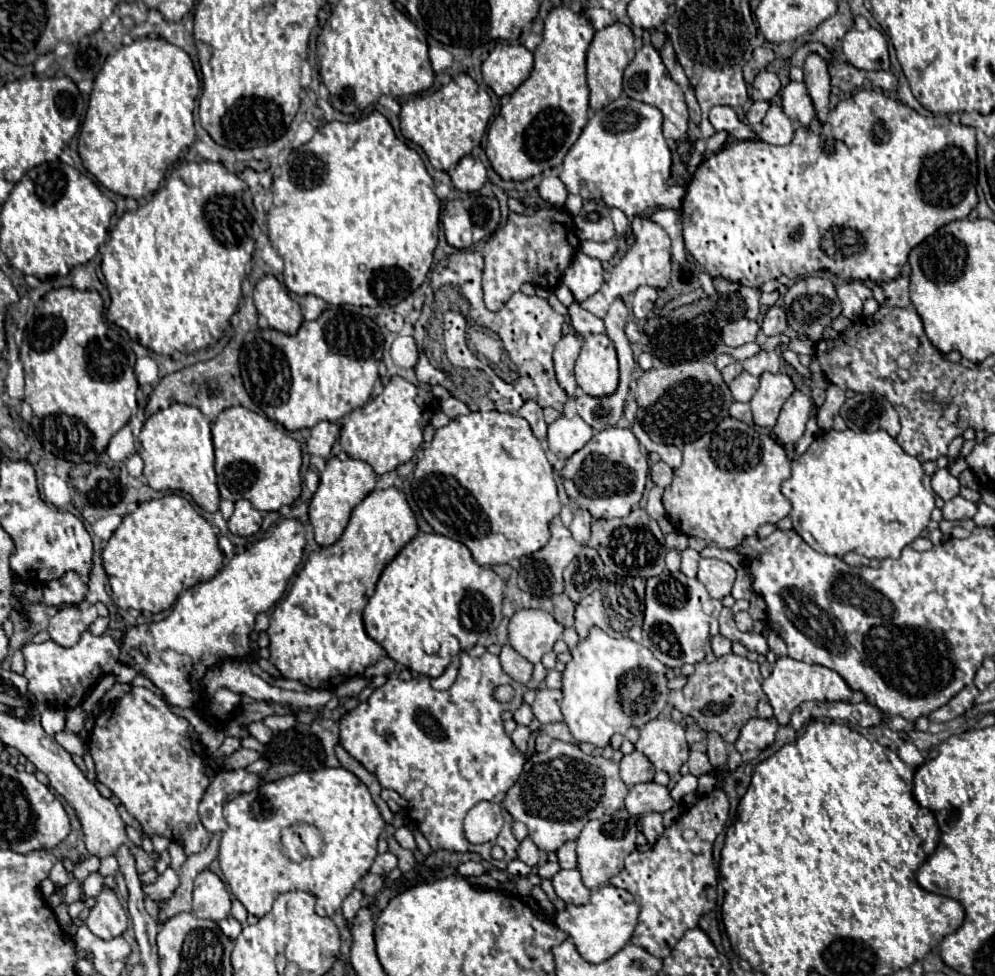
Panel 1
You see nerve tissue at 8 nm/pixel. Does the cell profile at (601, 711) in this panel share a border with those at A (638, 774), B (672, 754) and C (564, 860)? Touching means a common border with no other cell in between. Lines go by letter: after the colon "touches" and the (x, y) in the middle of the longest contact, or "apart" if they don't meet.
A: apart
B: touches (650, 721)
C: apart

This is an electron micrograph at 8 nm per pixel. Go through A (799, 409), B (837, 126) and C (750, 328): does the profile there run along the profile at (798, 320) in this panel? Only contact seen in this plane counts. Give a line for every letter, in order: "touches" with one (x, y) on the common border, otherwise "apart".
A: apart
B: touches (805, 276)
C: apart

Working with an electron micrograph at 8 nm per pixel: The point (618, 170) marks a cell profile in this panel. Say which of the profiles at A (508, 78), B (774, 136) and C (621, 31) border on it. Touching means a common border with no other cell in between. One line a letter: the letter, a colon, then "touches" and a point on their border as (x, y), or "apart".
A: apart
B: apart
C: touches (608, 103)

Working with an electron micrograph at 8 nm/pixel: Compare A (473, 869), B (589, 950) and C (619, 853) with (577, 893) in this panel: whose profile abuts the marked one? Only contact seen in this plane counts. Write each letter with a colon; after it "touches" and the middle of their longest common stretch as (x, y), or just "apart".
A: apart
B: touches (581, 904)
C: touches (581, 879)

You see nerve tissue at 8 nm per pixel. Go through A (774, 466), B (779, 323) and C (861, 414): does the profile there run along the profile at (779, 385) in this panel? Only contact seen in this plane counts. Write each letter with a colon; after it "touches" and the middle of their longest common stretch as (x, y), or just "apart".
A: touches (760, 428)
B: apart
C: apart

